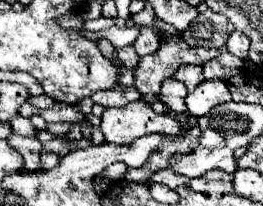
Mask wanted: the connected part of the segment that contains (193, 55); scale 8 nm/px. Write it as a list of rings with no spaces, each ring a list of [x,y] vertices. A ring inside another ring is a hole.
[[[174,36],[170,40],[162,38],[160,48],[150,54],[142,56],[134,68],[134,86],[142,94],[160,94],[162,82],[174,74],[174,70],[184,64],[206,64],[208,60],[216,58],[218,54],[226,52],[226,46],[222,48],[192,48],[188,46],[180,36]]]

